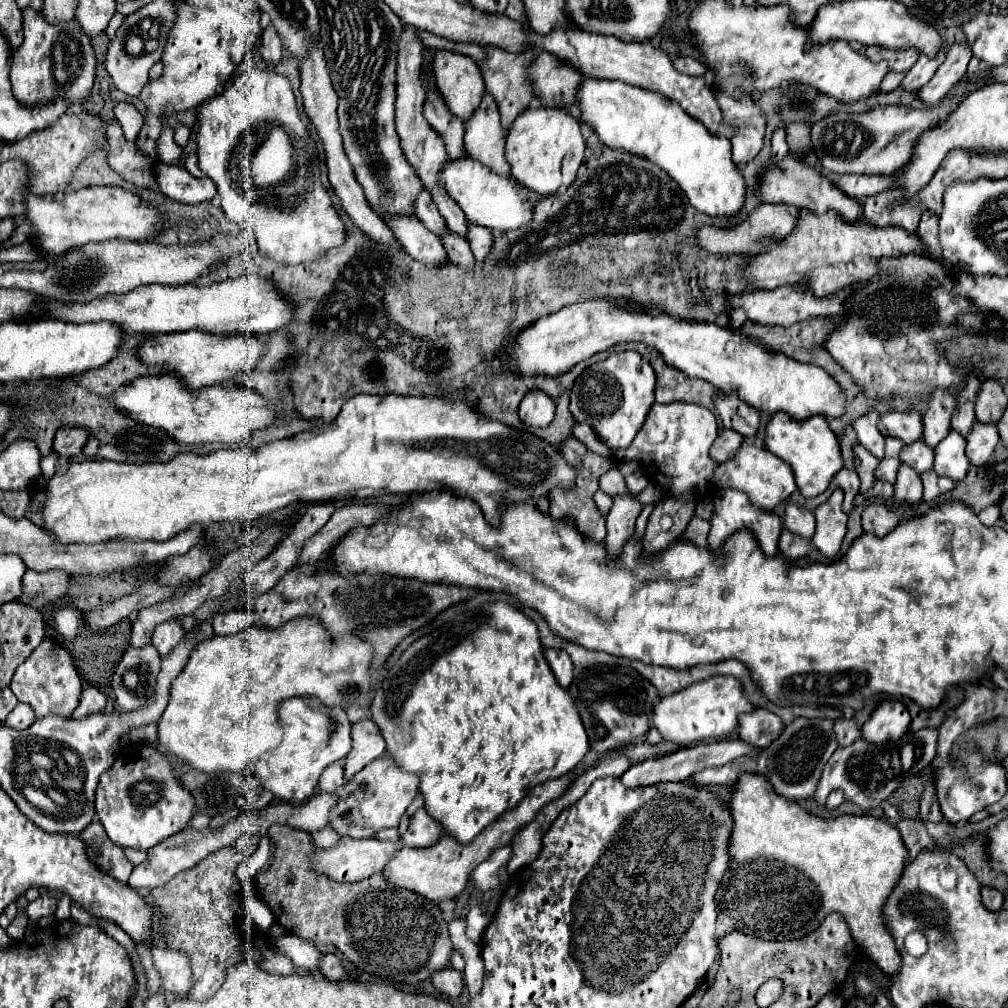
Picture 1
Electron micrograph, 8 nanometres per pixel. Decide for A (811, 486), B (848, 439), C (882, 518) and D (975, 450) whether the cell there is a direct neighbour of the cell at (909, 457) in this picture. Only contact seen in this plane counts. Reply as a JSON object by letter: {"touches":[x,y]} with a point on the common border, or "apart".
{"A":"apart","B":"apart","C":"apart","D":"apart"}

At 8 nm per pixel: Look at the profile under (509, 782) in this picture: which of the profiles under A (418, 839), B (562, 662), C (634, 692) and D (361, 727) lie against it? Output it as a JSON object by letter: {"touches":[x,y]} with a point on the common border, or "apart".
{"A":{"touches":[434,819]},"B":{"touches":[552,671]},"C":{"touches":[579,716]},"D":{"touches":[380,731]}}

